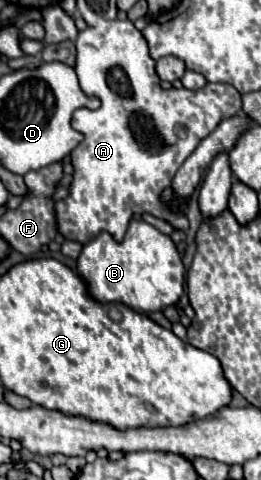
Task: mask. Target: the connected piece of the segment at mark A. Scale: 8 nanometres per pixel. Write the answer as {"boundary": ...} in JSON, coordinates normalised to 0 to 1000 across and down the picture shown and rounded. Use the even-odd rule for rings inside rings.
{"boundary":[[[391,44],[391,52],[368,56],[330,56],[322,65],[299,69],[291,81],[299,98],[299,123],[291,123],[291,152],[307,181],[330,198],[375,202],[391,210],[375,231],[291,231],[276,248],[276,265],[307,277],[322,277],[322,294],[276,315],[276,344],[284,344],[284,377],[268,381],[268,410],[245,419],[215,419],[215,440],[222,440],[222,481],[299,506],[337,506],[375,490],[375,481],[414,481],[437,498],[467,502],[467,490],[483,485],[483,469],[506,456],[506,448],[536,444],[582,444],[590,452],[628,456],[659,465],[667,477],[713,481],[724,473],[720,456],[690,442],[651,446],[621,435],[621,423],[605,406],[621,402],[628,390],[644,390],[682,356],[682,348],[705,340],[705,331],[743,315],[743,306],[820,273],[820,265],[843,256],[843,248],[912,240],[927,231],[927,198],[912,194],[904,181],[874,173],[789,173],[789,181],[759,190],[728,185],[644,185],[628,190],[613,181],[613,165],[590,152],[590,127],[567,115],[559,81],[544,69],[498,48],[498,44]],[[421,140],[467,140],[483,148],[483,165],[498,165],[498,198],[452,198],[421,173],[406,173],[406,156],[421,156]],[[521,240],[559,240],[590,265],[590,277],[613,290],[613,302],[590,306],[552,306],[521,273],[506,269],[506,248]]]}

